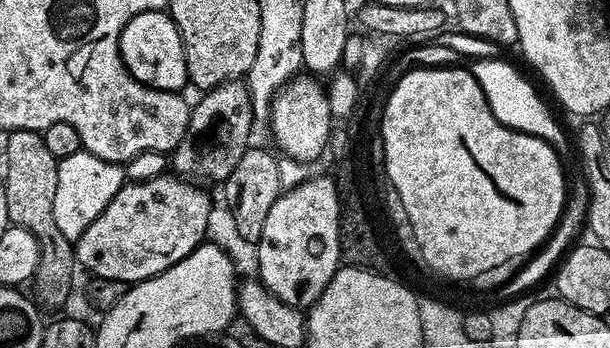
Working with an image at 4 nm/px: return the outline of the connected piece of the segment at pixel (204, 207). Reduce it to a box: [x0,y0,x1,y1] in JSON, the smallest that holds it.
[75,172,214,284]

